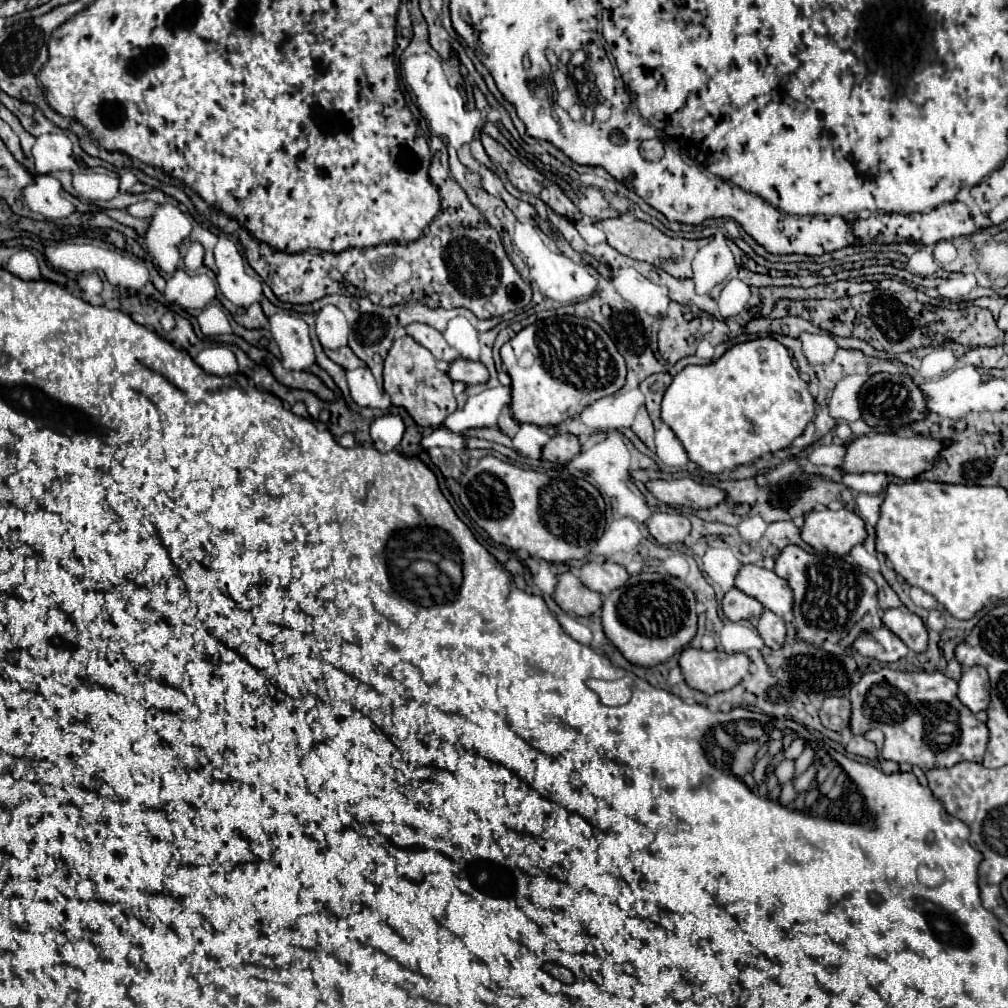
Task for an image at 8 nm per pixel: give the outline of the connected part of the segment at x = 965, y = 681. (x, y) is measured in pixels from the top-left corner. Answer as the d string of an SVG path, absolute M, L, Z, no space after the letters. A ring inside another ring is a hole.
M976 665L962 673L962 679L958 681L958 699L974 713L988 707L990 681L988 681L988 671L984 667Z

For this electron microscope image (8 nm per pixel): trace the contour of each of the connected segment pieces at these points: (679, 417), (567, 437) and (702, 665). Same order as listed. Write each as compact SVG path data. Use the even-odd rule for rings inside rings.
M756 337L736 343L718 361L684 367L664 393L662 421L682 441L690 461L698 463L708 473L722 473L792 445L792 441L802 435L806 425L814 419L814 405L816 401L808 389L808 383L792 365L790 351L774 337Z
M560 433L560 435L554 435L548 441L548 445L542 449L542 459L550 461L550 463L562 463L562 465L566 465L578 453L580 453L578 439L574 435L570 435L570 433Z
M686 647L680 653L678 663L680 663L680 669L682 669L686 683L692 689L698 689L706 695L714 695L714 693L728 691L728 689L736 687L742 681L742 677L748 673L748 667L750 667L750 659L744 653L728 655L724 651L704 651L704 649L692 649L692 647Z

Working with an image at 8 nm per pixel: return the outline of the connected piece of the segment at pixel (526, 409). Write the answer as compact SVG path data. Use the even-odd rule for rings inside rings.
M576 315L550 317L524 327L504 343L500 357L512 379L514 419L540 427L576 417L596 399L616 393L626 379L624 359L606 331L596 321Z

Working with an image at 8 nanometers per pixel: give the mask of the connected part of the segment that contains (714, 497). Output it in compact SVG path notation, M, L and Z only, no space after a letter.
M688 477L684 479L652 479L646 481L646 489L662 503L674 507L690 507L690 509L704 509L724 501L724 493L718 487L696 483Z

